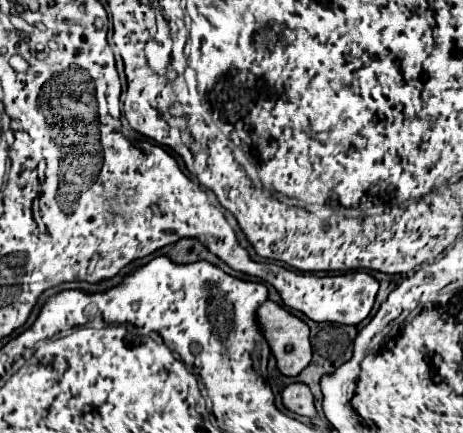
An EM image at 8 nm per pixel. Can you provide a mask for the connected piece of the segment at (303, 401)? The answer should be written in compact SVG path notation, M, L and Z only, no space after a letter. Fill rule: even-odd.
M305 383L287 385L285 391L283 391L283 405L297 415L305 415L305 417L315 417L317 415L313 393Z

